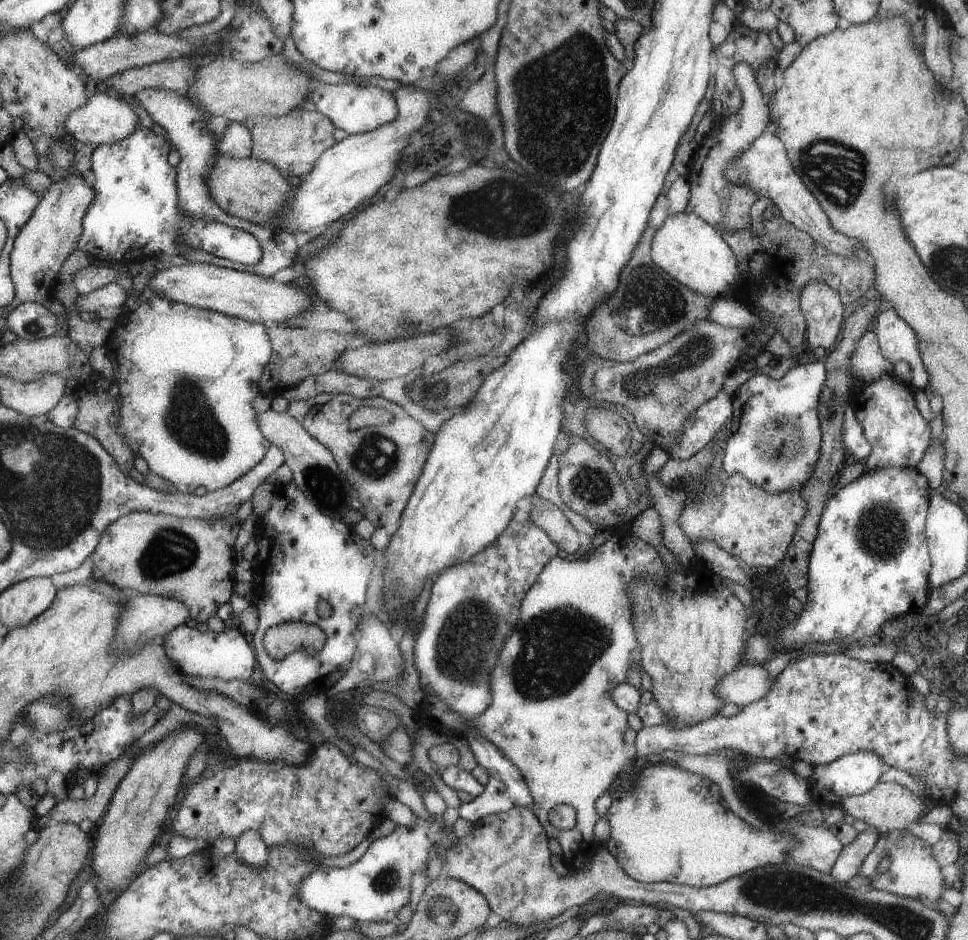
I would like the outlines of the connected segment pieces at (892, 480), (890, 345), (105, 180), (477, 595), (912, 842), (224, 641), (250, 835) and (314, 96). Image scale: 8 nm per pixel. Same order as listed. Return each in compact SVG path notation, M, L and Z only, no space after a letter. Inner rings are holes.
M888 466L861 473L853 481L843 486L835 495L831 495L820 514L816 535L813 544L811 544L812 547L809 553L805 586L807 590L807 604L803 605L803 610L796 616L797 619L790 626L785 626L785 628L779 630L777 636L761 636L759 634L750 636L744 642L744 663L763 665L770 657L778 652L776 649L770 649L776 646L776 644L784 644L784 647L786 647L791 643L797 644L797 642L807 643L815 641L818 643L831 643L839 641L856 642L873 640L873 636L879 636L879 634L881 634L881 626L883 626L887 620L898 619L906 621L918 612L918 610L921 610L923 604L925 604L925 600L927 600L928 574L931 572L931 555L928 553L927 536L923 534L923 524L925 524L926 519L925 510L928 510L927 498L930 498L930 494L927 494L927 483L928 479L915 467L905 468Z
M881 307L869 325L869 330L876 336L881 356L891 364L897 361L909 364L912 370L911 386L925 391L928 374L920 359L915 331L897 316L894 308Z
M141 128L137 135L95 148L93 182L97 189L97 200L84 218L84 231L78 249L86 252L93 260L106 261L112 265L141 264L145 260L154 260L161 252L179 255L182 247L189 251L204 250L243 265L256 265L264 257L262 244L256 236L219 221L194 219L182 213L177 166L171 166L169 162L169 152L173 149L170 139L165 140L163 136L146 128Z
M516 511L492 545L468 561L453 565L437 575L428 599L420 602L423 610L427 610L413 647L414 665L423 692L436 695L449 709L466 719L478 717L492 704L491 669L496 664L504 640L520 616L520 604L525 593L559 549L548 534L532 521L529 514Z
M908 830L880 831L874 847L861 861L857 875L871 879L870 887L873 889L900 897L919 899L923 904L936 908L935 904L940 899L941 890L943 890L943 876L939 871L940 868L939 863L933 858L932 847L909 834ZM884 856L890 858L890 865L887 872L879 875L876 870L877 864Z
M179 624L161 638L160 643L165 648L165 654L177 665L183 676L197 676L205 679L220 678L226 681L239 679L251 682L257 666L257 652L253 652L247 636L241 632L240 626L226 628L215 633L212 631L197 630L189 624Z
M247 829L237 839L236 853L244 863L260 869L269 862L270 846L258 830Z
M315 82L314 89L310 91L307 100L315 104L315 108L327 118L332 119L336 128L347 132L348 135L363 134L372 131L378 126L391 122L398 113L395 108L395 98L390 92L383 92L379 87L372 85L332 85Z

